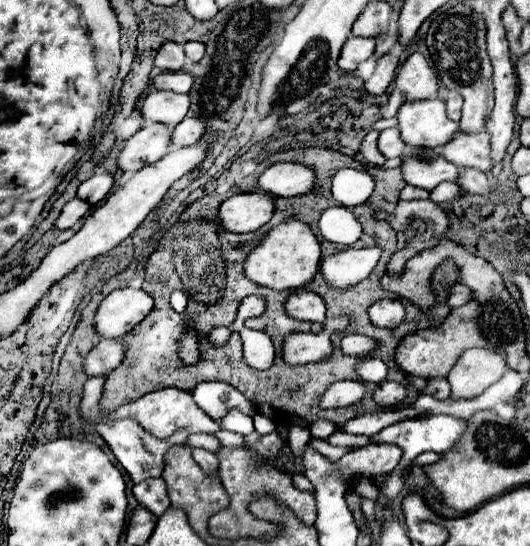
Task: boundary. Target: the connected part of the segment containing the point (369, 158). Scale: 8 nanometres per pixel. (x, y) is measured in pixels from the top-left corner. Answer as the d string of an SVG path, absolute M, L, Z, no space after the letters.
M370 130L366 134L366 138L362 140L362 148L360 148L360 154L364 156L364 160L368 164L374 164L374 166L382 166L386 162L386 158L378 152L376 148L376 140L378 140L378 132L376 130Z

